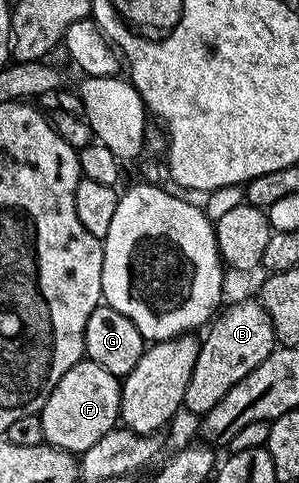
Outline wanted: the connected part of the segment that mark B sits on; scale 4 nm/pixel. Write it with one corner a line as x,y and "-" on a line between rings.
260,300
237,301
223,313
208,326
209,334
201,341
199,359
195,359
195,371
191,371
191,383
187,383
184,408
196,415
211,411
211,407
215,407
235,383
259,367
259,363
270,357
275,348
273,324

